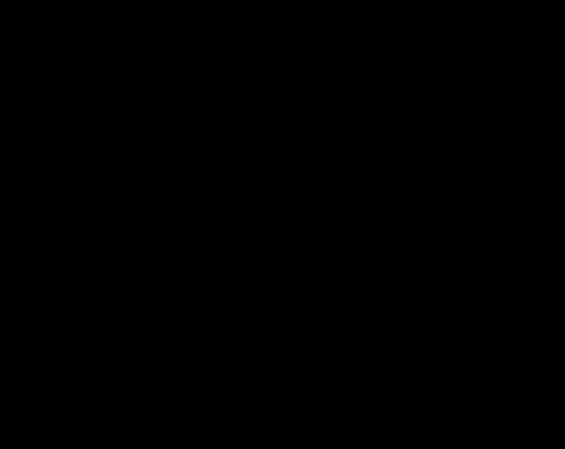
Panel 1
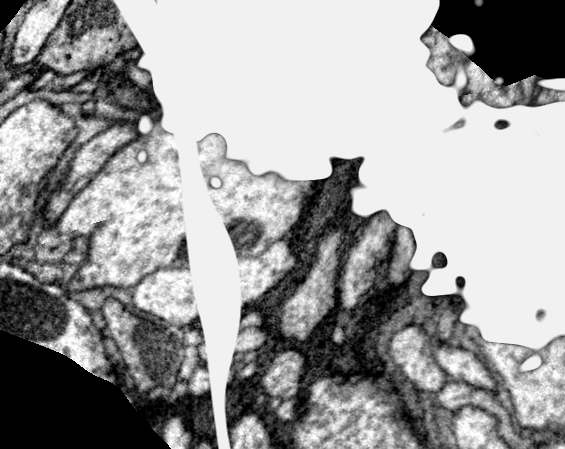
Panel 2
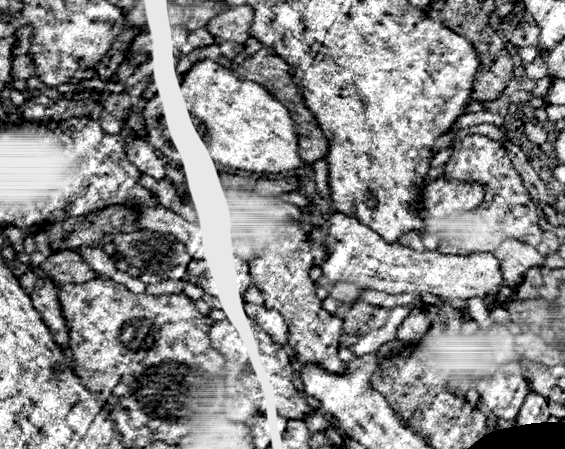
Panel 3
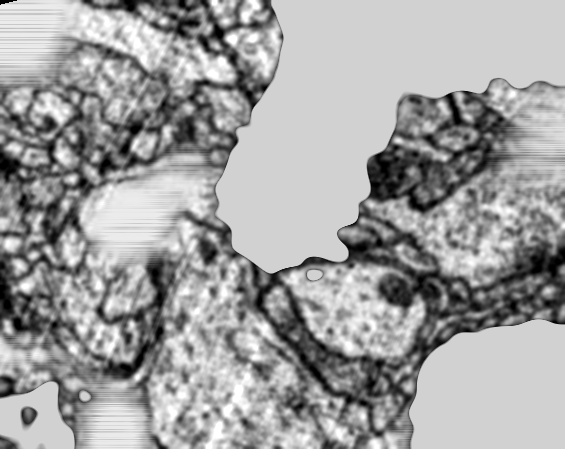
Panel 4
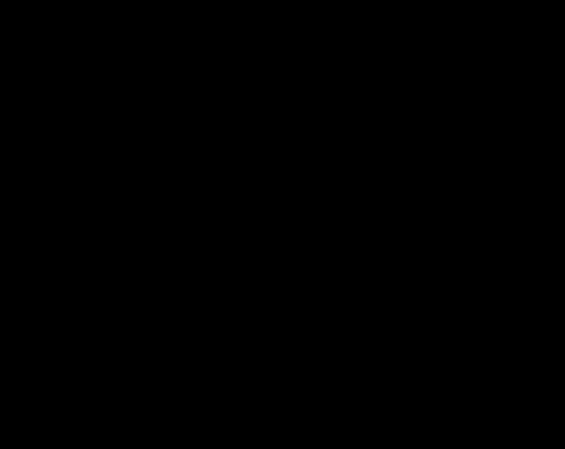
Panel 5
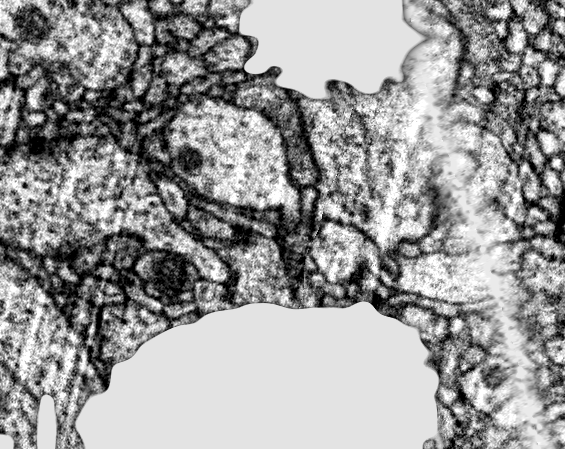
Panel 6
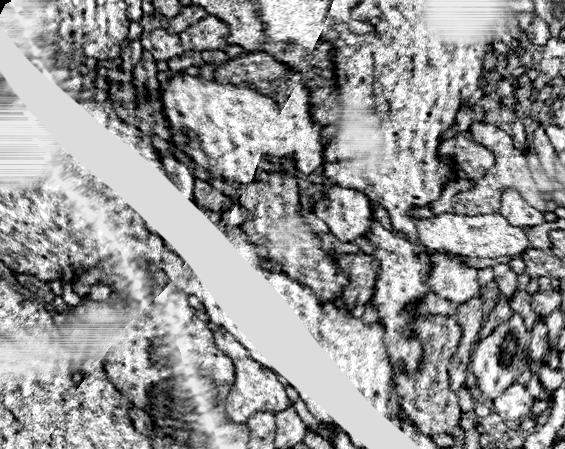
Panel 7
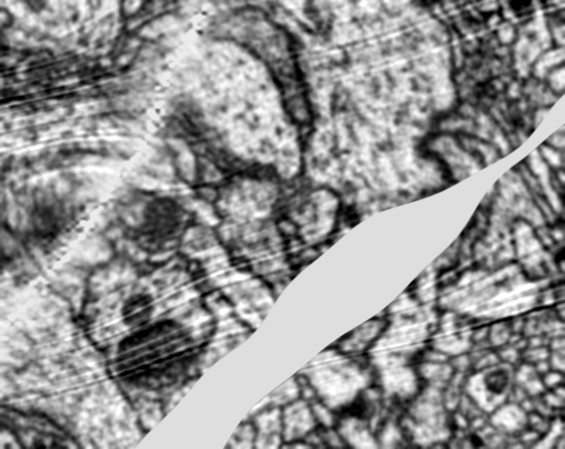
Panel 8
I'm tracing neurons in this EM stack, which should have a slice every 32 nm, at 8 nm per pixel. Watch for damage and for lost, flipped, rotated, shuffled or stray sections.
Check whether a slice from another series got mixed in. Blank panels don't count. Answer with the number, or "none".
2

